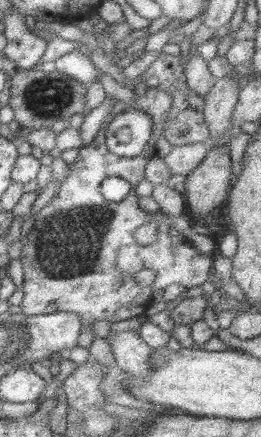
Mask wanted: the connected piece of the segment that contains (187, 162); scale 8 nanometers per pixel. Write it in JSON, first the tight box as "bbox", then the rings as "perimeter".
{"bbox":[165,143,210,176],"perimeter":[[[204,143],[191,144],[191,145],[182,145],[172,147],[171,152],[165,156],[166,163],[171,167],[173,174],[182,174],[189,176],[200,164],[206,159],[206,156],[209,154],[210,149]]]}

